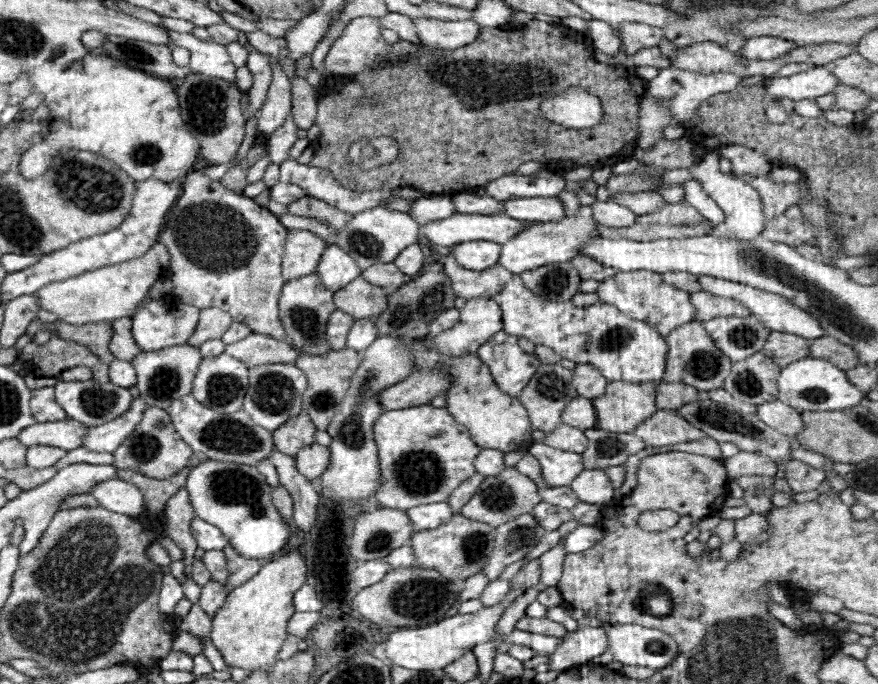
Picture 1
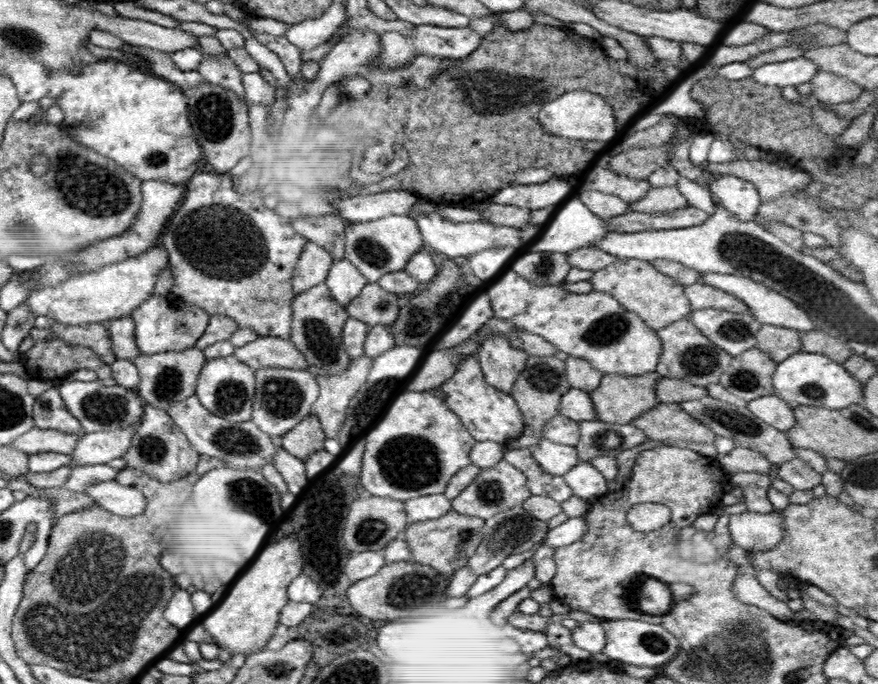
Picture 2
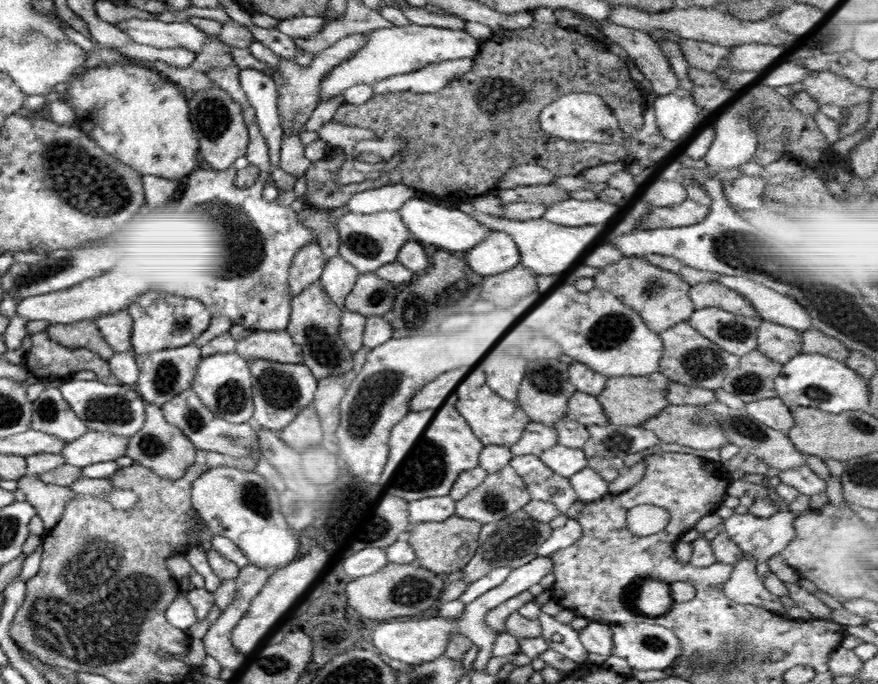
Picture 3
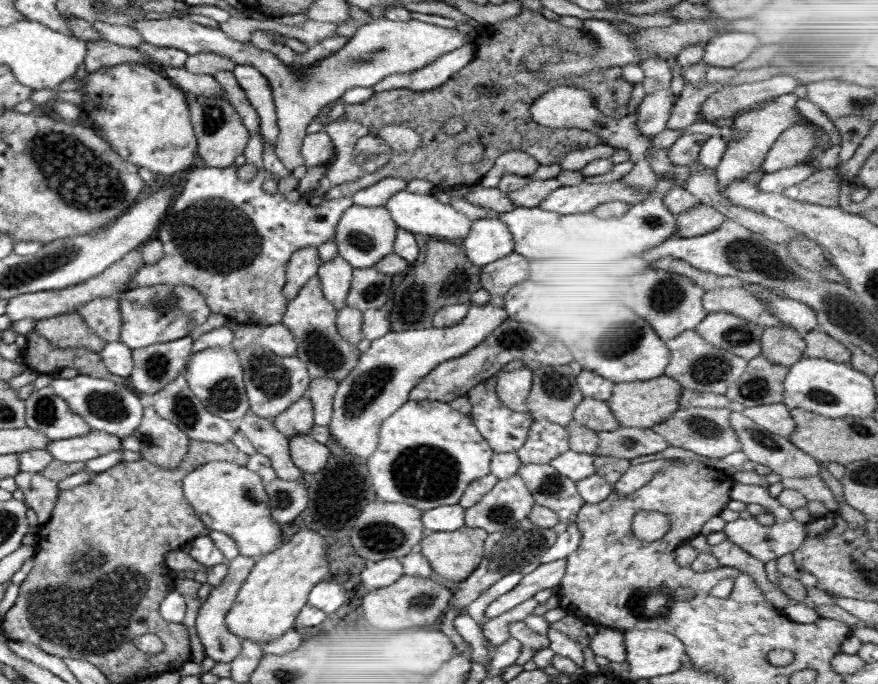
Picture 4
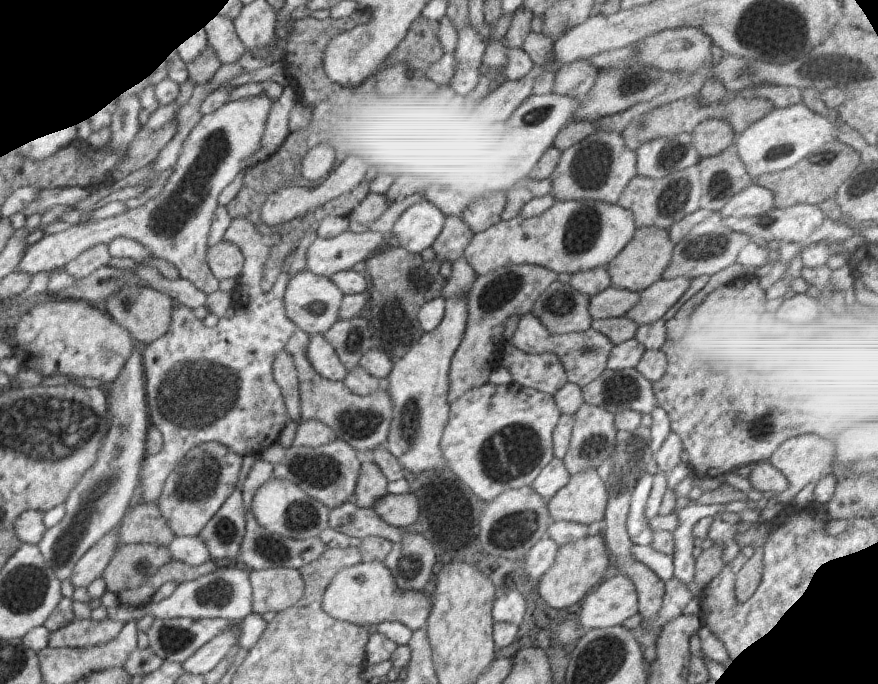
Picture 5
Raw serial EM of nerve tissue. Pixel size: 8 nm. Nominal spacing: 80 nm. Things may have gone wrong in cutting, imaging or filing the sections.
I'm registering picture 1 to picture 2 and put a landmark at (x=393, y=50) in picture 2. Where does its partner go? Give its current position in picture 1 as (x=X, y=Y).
(x=388, y=46)

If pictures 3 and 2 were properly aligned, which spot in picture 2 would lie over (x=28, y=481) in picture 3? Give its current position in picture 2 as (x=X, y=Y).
(x=29, y=481)

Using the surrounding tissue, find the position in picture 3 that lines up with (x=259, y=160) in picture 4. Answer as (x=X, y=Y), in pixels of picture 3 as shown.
(x=262, y=163)

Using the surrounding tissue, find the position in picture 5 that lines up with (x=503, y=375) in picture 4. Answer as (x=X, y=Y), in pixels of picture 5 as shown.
(x=510, y=329)

